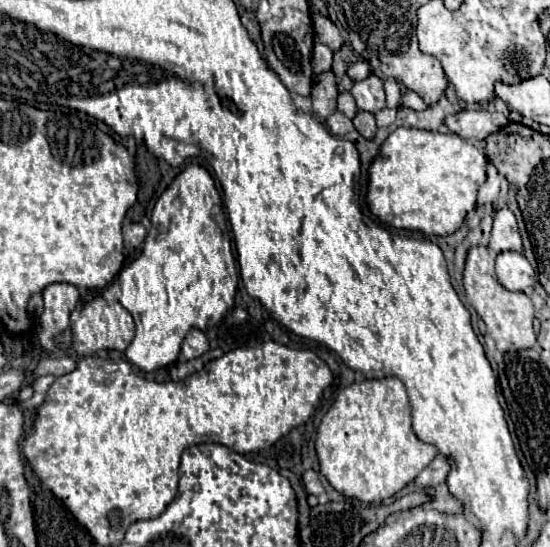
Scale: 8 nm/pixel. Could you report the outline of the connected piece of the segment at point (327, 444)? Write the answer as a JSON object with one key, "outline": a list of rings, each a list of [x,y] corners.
{"outline":[[[367,379],[345,387],[323,417],[315,449],[321,473],[343,495],[365,503],[393,497],[411,483],[439,453],[435,445],[415,437],[409,417],[407,391],[401,379]]]}

